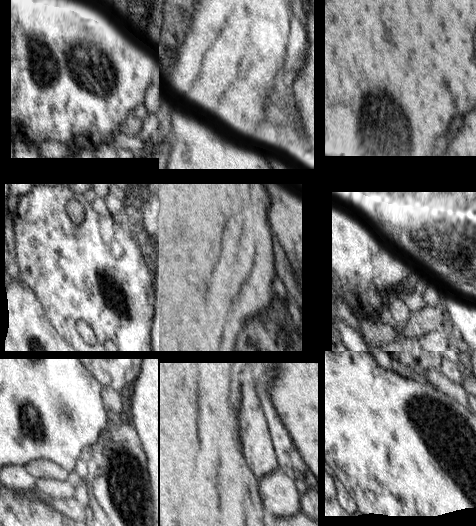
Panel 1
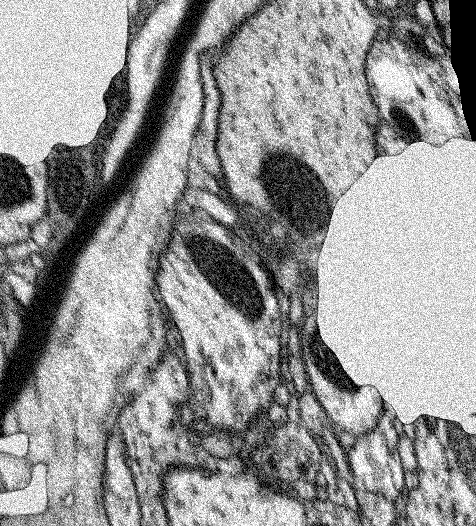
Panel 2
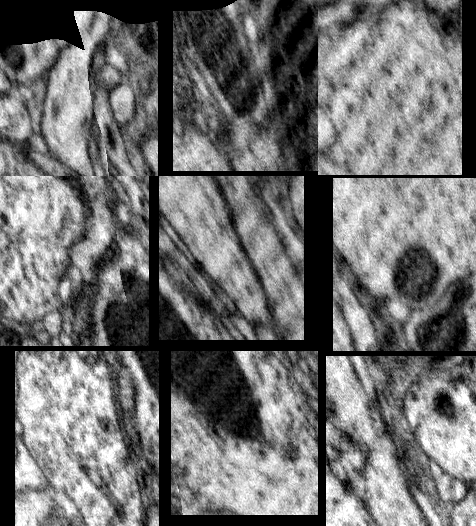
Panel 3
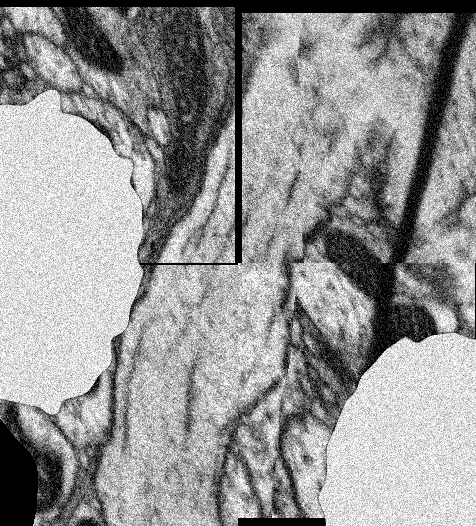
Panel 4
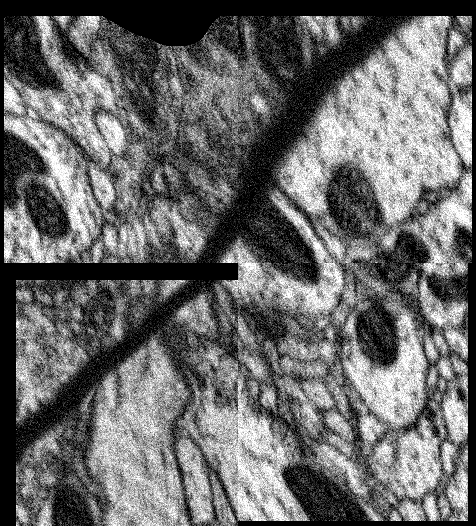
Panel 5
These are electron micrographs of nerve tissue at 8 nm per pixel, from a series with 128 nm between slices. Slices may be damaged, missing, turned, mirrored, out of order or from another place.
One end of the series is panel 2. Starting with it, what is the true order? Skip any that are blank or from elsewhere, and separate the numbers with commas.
2, 4, 1, 5, 3

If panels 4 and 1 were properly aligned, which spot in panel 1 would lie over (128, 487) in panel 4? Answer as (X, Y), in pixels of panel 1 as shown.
(151, 406)

